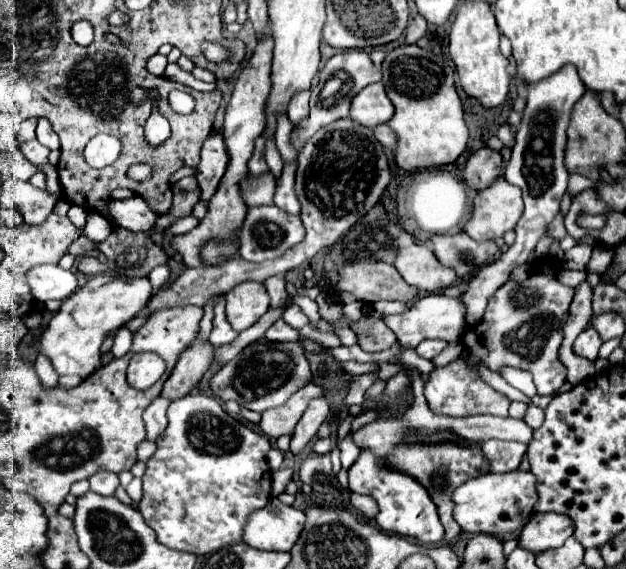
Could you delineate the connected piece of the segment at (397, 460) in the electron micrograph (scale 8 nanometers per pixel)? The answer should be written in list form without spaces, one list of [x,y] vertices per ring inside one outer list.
[[[400,444],[388,454],[388,464],[400,472],[412,474],[420,484],[426,486],[430,492],[430,498],[438,506],[438,514],[444,526],[444,540],[450,542],[460,534],[460,526],[452,518],[452,492],[460,486],[460,482],[466,482],[468,478],[476,478],[480,474],[488,474],[488,462],[482,456],[478,446],[458,446],[458,444],[436,444],[436,446],[424,446],[424,444]]]

